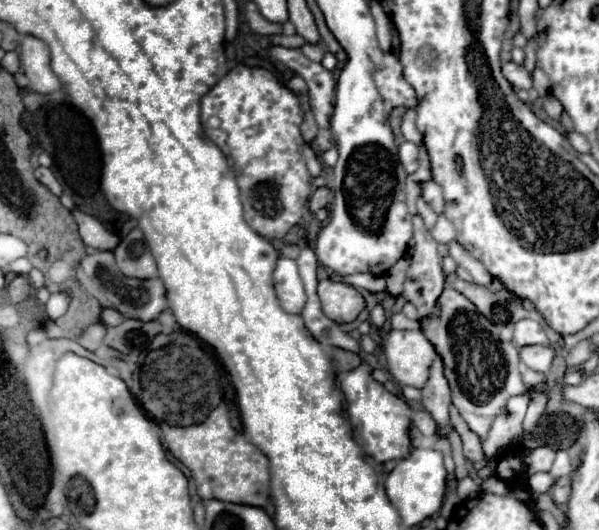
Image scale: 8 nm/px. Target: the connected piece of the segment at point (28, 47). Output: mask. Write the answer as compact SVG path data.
M26 35L20 41L20 69L30 79L30 89L36 93L52 93L62 87L50 67L50 49L44 41Z

